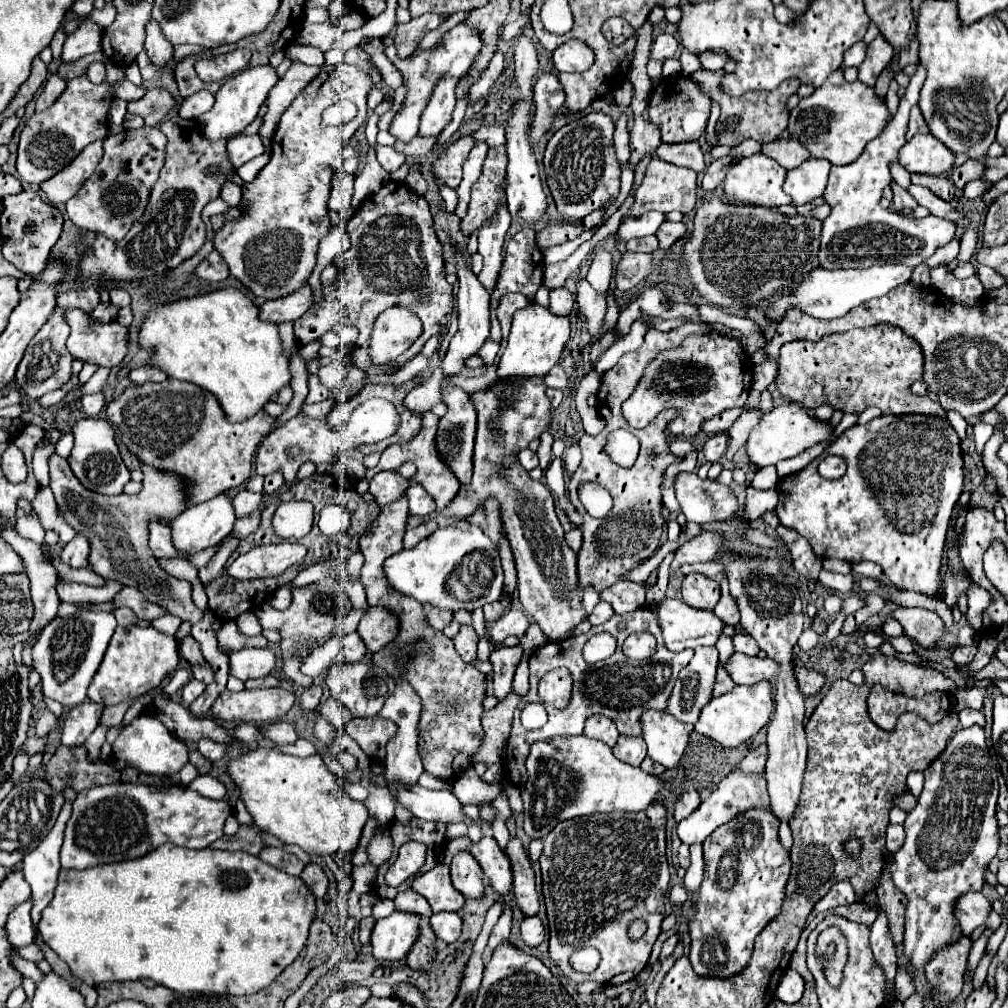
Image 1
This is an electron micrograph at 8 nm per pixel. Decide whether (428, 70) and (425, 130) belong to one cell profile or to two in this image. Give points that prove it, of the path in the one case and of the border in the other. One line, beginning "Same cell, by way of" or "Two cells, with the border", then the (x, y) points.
Two cells, with the border (418, 134), (423, 109), (426, 109), (428, 102), (431, 100), (439, 77), (453, 76), (459, 79)

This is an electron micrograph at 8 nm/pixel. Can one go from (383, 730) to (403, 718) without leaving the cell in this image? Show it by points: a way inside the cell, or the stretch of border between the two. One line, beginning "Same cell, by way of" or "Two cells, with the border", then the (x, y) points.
Two cells, with the border (379, 714), (381, 717), (393, 721), (393, 723), (395, 723), (395, 725), (397, 726), (397, 732), (395, 733), (395, 736), (387, 743), (384, 761)

